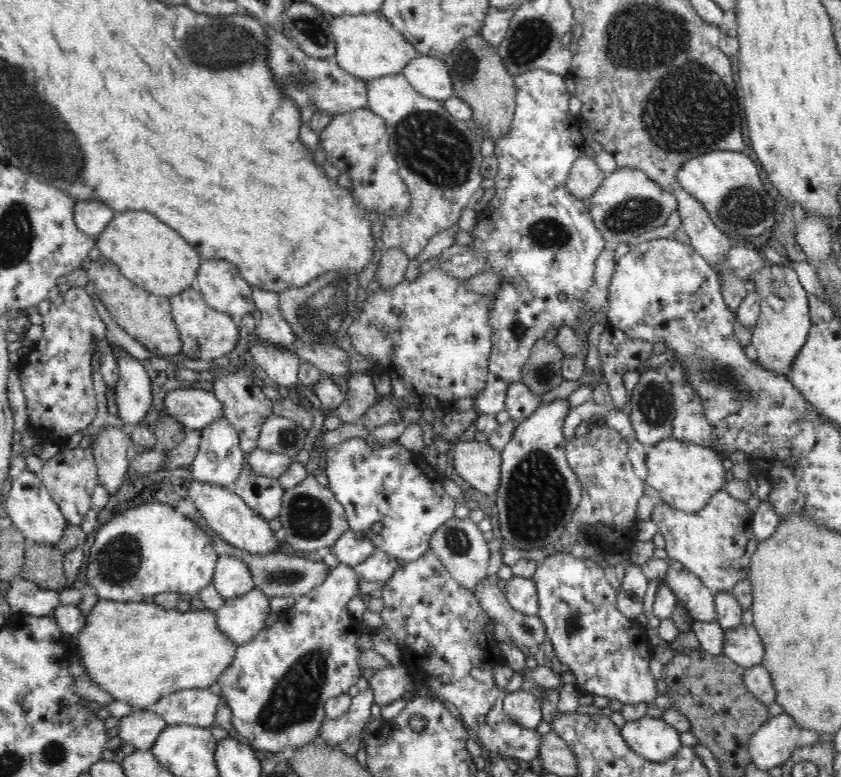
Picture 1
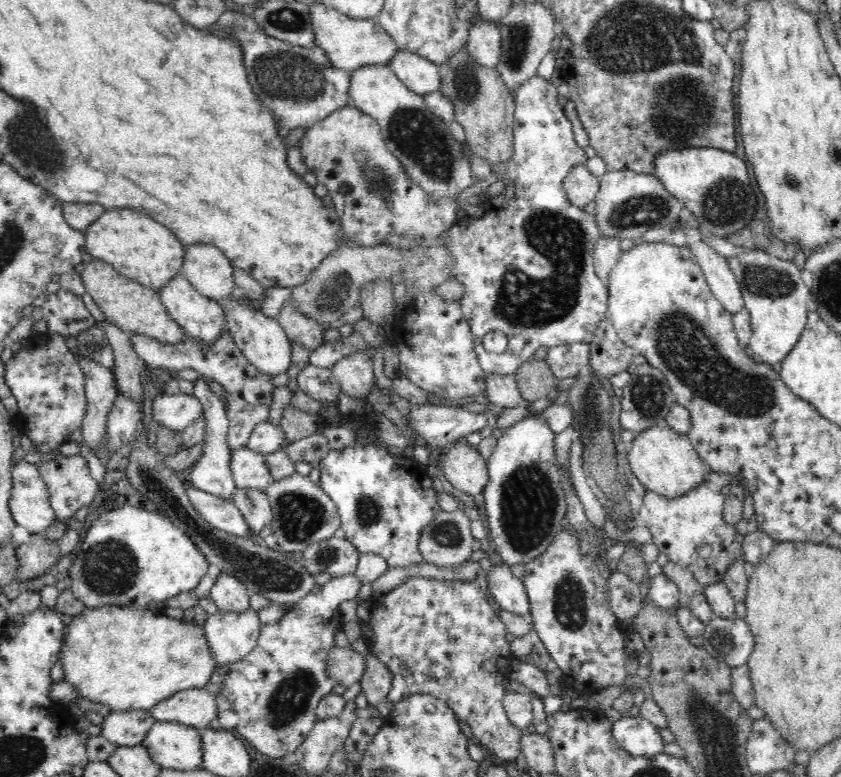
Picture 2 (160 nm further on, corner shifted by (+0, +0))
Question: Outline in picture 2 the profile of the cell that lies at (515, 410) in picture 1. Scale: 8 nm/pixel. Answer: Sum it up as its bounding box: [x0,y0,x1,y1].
[484,372,520,408]

